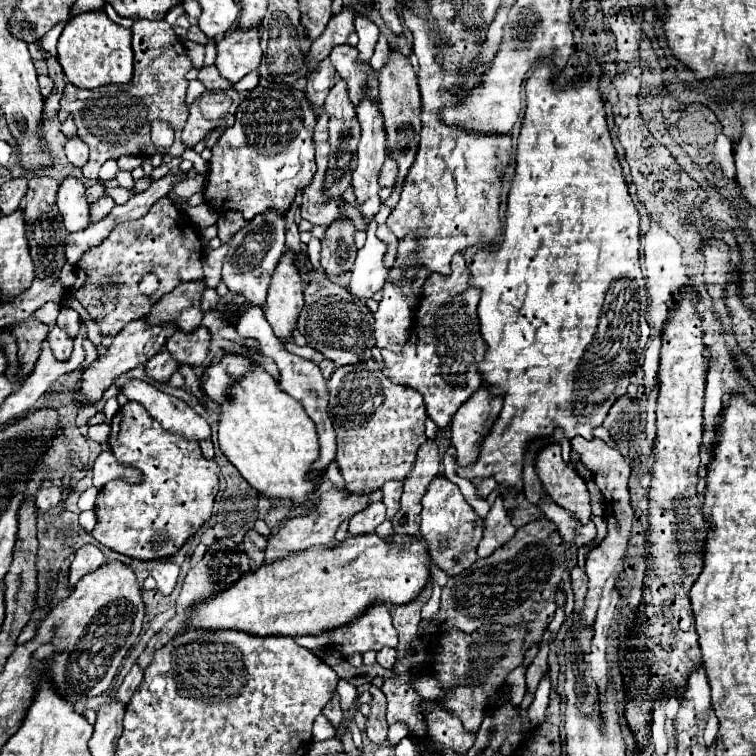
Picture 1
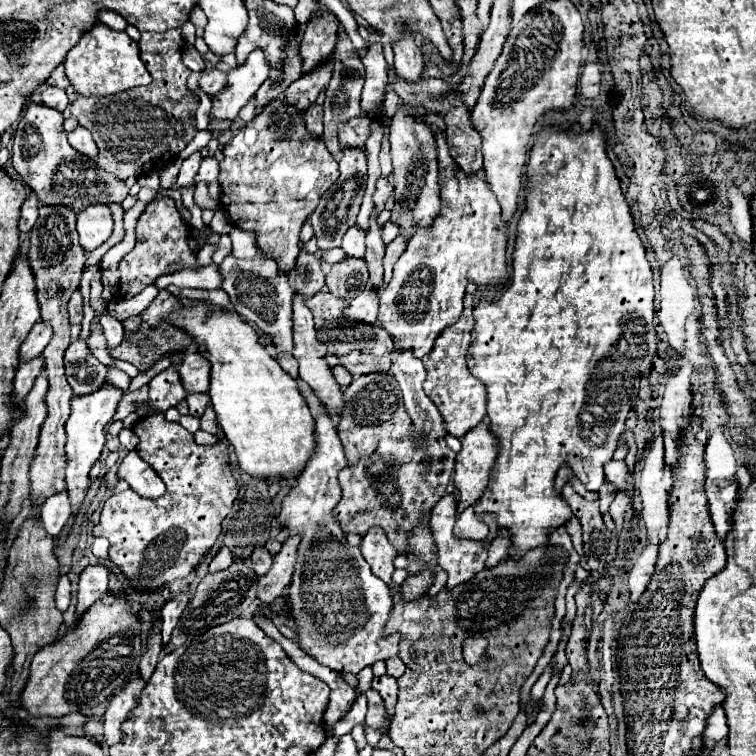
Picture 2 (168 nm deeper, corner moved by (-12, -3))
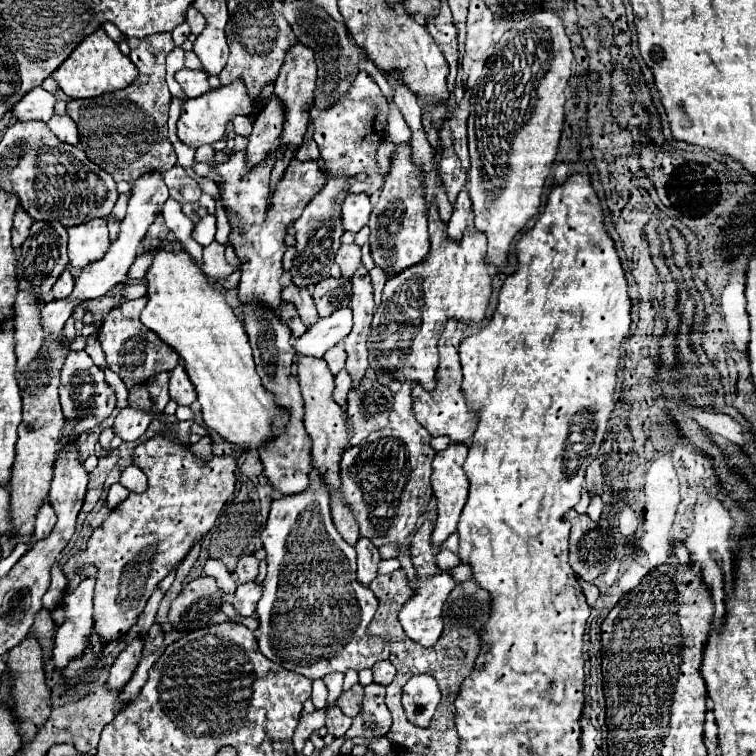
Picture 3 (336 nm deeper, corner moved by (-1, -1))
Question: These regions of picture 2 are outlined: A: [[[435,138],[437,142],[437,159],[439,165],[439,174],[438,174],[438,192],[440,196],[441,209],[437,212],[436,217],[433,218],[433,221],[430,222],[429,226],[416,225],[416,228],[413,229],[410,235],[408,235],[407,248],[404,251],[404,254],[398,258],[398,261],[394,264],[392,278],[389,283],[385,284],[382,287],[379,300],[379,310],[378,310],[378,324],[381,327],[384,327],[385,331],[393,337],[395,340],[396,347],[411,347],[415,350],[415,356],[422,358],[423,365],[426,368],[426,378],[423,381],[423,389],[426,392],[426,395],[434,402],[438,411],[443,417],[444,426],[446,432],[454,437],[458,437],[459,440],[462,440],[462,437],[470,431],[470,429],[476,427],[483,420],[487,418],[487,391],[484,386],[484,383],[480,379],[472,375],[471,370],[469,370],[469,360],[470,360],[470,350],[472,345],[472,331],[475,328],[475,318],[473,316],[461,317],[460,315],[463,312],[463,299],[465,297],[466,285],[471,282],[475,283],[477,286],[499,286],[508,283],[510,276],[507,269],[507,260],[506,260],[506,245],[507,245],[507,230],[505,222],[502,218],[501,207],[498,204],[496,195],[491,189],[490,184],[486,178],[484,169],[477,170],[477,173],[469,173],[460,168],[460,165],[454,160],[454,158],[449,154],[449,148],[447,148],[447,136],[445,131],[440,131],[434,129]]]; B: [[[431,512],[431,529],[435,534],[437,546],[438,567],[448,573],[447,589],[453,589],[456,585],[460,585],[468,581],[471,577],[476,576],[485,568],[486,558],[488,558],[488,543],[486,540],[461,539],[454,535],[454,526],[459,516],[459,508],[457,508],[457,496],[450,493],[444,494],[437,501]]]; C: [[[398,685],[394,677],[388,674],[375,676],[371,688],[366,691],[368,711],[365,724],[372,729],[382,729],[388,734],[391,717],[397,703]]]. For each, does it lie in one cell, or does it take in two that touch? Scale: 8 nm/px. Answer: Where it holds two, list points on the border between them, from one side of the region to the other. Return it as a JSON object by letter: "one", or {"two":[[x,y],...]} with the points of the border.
{"A":{"two":[[460,317],[446,326],[437,335],[430,350],[423,358]]},"B":"one","C":{"two":[[370,688],[373,688],[381,697],[390,718]]}}

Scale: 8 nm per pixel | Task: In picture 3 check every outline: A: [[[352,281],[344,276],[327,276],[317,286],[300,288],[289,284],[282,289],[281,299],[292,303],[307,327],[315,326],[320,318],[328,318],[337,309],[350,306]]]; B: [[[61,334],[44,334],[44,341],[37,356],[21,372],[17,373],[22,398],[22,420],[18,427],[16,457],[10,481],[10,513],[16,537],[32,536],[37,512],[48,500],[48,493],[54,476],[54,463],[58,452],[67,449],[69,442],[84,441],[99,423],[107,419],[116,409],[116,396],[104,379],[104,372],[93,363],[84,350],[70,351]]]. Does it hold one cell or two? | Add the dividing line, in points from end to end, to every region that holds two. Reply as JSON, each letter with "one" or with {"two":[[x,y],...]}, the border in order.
{"A":{"two":[[311,289],[311,297],[319,318]]},"B":{"two":[[70,352],[60,369],[57,388],[65,422],[58,441],[61,448]]}}

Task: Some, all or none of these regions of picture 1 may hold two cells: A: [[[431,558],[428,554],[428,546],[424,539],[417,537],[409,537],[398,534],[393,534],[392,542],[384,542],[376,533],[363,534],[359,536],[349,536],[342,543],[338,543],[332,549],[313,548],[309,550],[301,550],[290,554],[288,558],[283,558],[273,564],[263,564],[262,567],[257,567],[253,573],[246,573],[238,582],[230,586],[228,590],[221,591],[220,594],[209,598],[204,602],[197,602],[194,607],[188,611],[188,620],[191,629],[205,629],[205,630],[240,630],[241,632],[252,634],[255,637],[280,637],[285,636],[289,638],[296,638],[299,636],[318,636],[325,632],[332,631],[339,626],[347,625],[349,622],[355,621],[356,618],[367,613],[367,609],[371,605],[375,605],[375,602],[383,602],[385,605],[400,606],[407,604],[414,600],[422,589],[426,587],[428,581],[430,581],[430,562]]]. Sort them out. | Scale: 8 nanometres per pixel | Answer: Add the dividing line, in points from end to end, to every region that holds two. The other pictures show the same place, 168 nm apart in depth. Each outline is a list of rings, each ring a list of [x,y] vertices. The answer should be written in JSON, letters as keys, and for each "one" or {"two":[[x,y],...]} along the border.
{"A":"one"}

